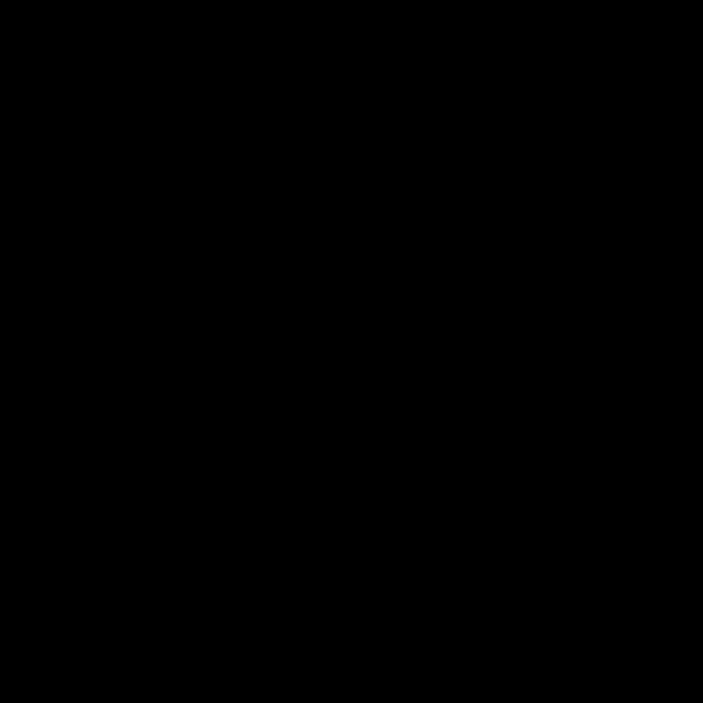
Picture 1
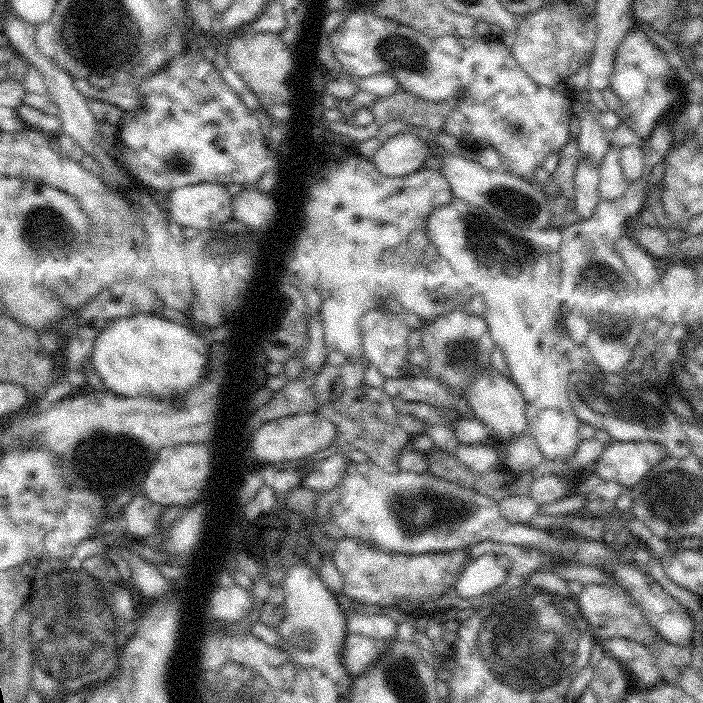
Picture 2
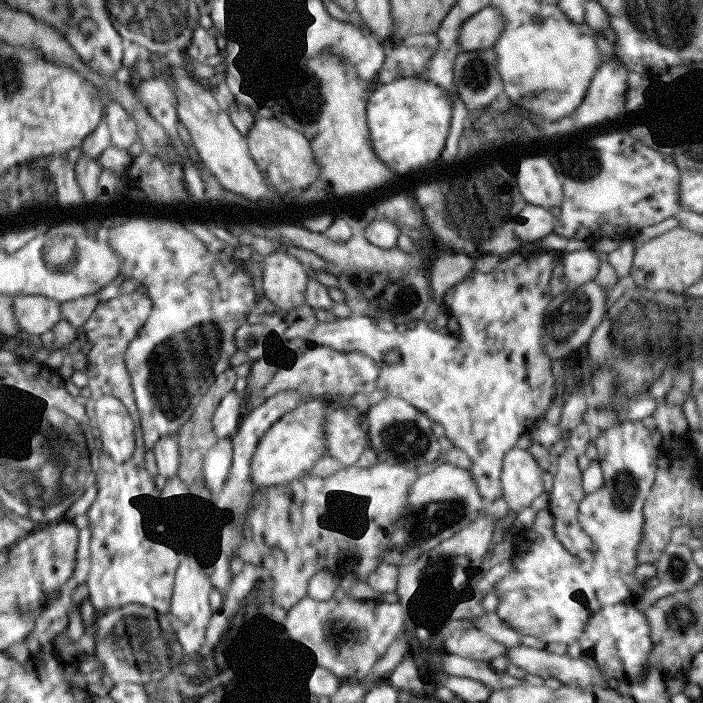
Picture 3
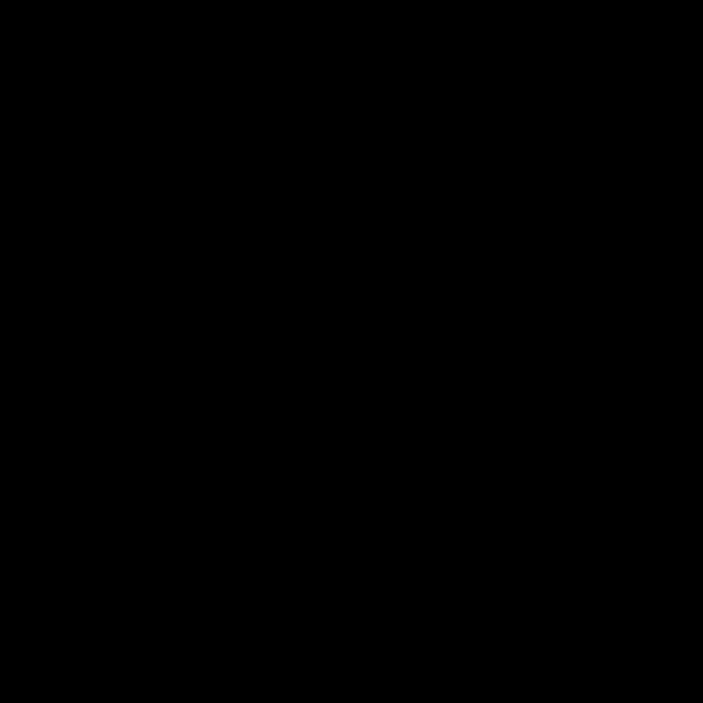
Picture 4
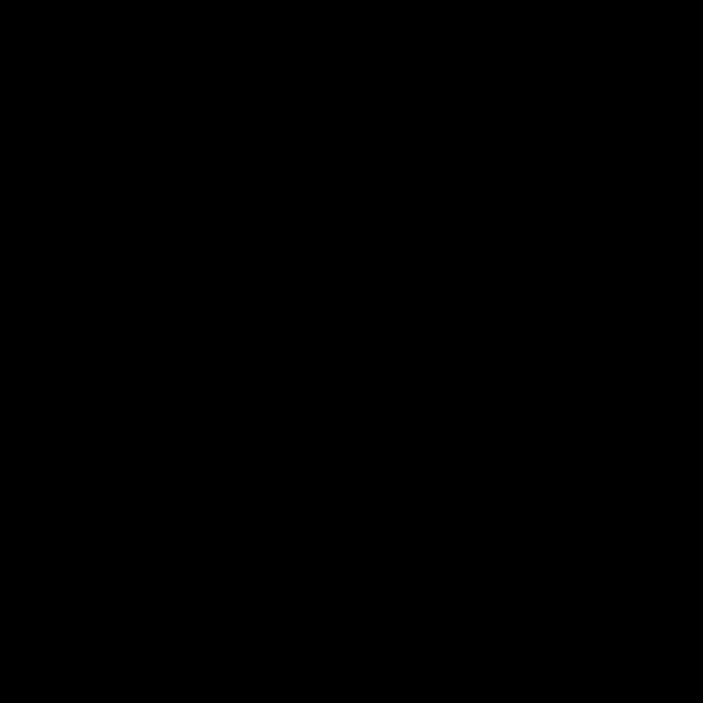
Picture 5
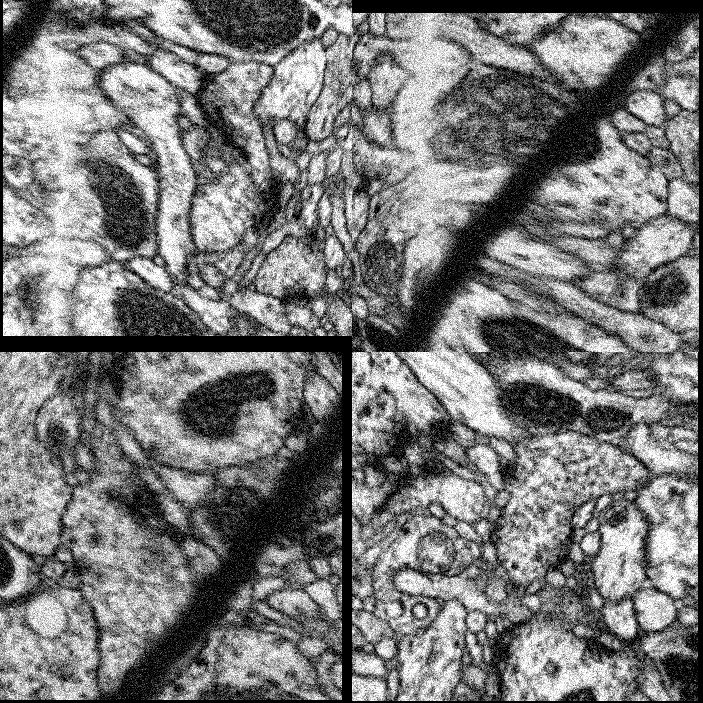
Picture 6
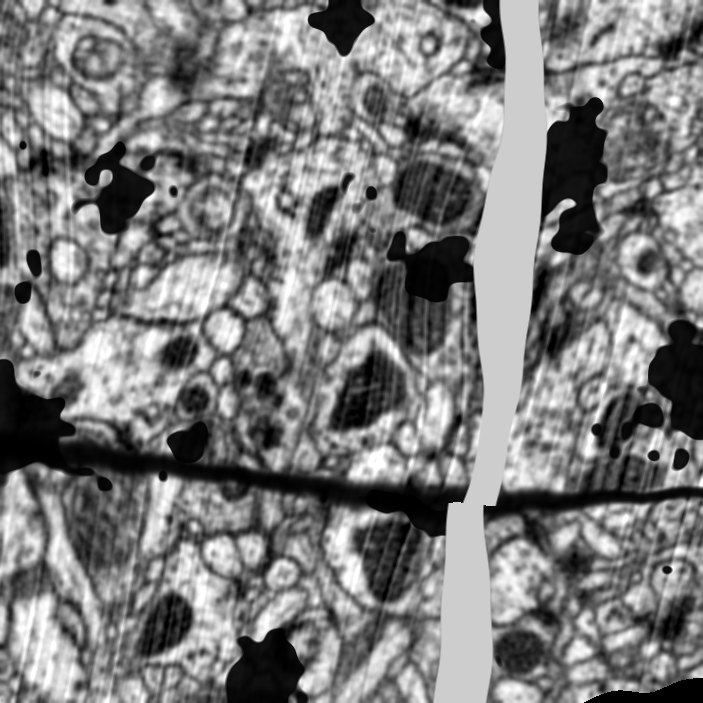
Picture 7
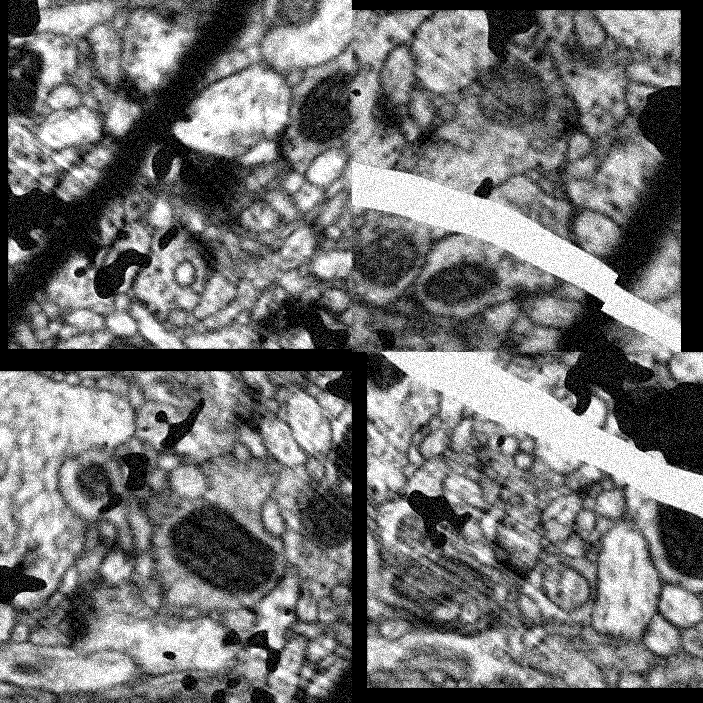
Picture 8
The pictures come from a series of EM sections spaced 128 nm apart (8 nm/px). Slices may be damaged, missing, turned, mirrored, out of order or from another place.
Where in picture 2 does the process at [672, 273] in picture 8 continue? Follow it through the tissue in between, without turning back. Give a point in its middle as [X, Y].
[265, 61]

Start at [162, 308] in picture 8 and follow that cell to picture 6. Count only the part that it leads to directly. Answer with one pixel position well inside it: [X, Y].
[226, 263]

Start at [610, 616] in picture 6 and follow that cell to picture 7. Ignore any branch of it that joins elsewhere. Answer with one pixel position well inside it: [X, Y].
[252, 299]

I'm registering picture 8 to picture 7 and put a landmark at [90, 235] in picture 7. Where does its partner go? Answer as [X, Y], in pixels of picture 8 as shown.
[543, 476]

